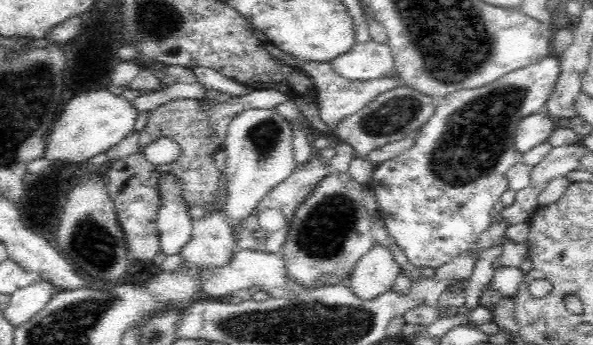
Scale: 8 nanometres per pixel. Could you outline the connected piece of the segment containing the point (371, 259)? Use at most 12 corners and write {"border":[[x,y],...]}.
{"border":[[375,243],[348,284],[361,300],[391,290],[399,272],[391,251]]}

